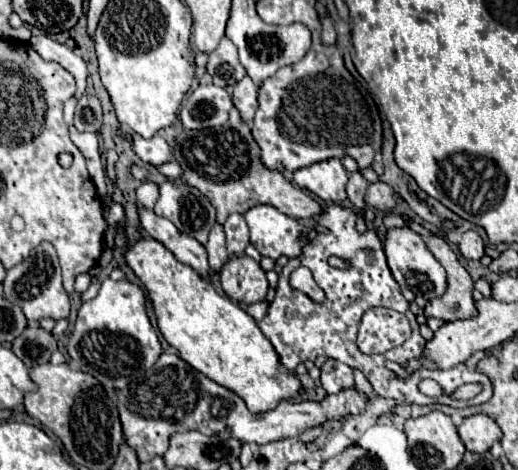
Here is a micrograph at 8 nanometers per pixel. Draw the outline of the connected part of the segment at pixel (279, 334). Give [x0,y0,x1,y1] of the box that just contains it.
[259,204,493,408]

